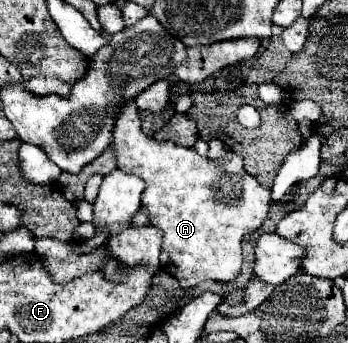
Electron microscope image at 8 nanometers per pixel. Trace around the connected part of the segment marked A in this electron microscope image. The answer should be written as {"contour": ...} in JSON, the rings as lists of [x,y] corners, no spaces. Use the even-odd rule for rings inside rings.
{"contour":[[[127,101],[117,113],[117,121],[113,125],[113,143],[117,155],[117,165],[121,171],[137,175],[145,181],[143,205],[151,213],[151,225],[163,229],[163,251],[161,251],[161,267],[171,273],[183,289],[197,287],[201,281],[233,281],[241,271],[241,241],[245,235],[253,233],[261,227],[269,213],[271,191],[263,187],[253,175],[249,175],[243,167],[243,157],[239,153],[227,151],[225,159],[209,161],[195,153],[195,149],[181,147],[169,141],[149,139],[141,131],[139,109],[135,101]]]}

